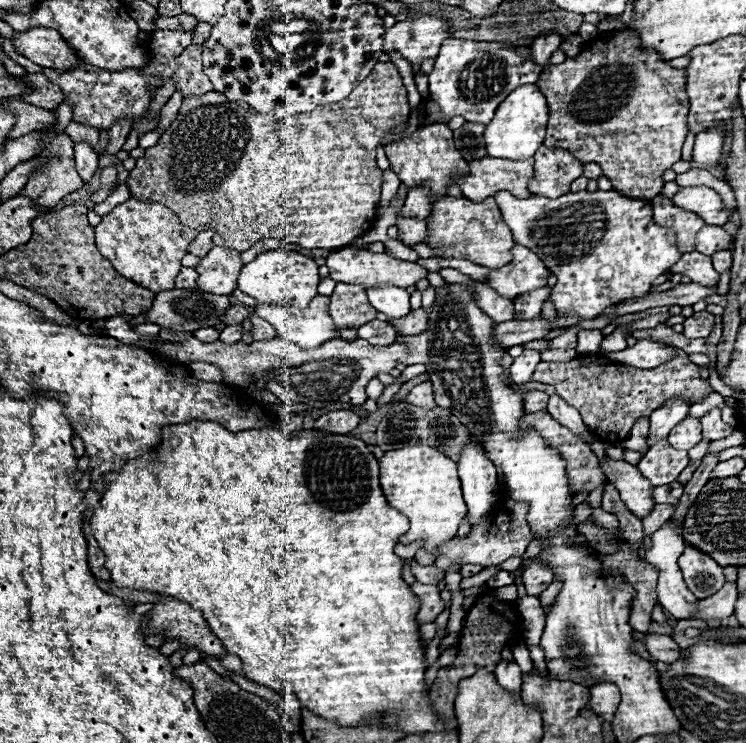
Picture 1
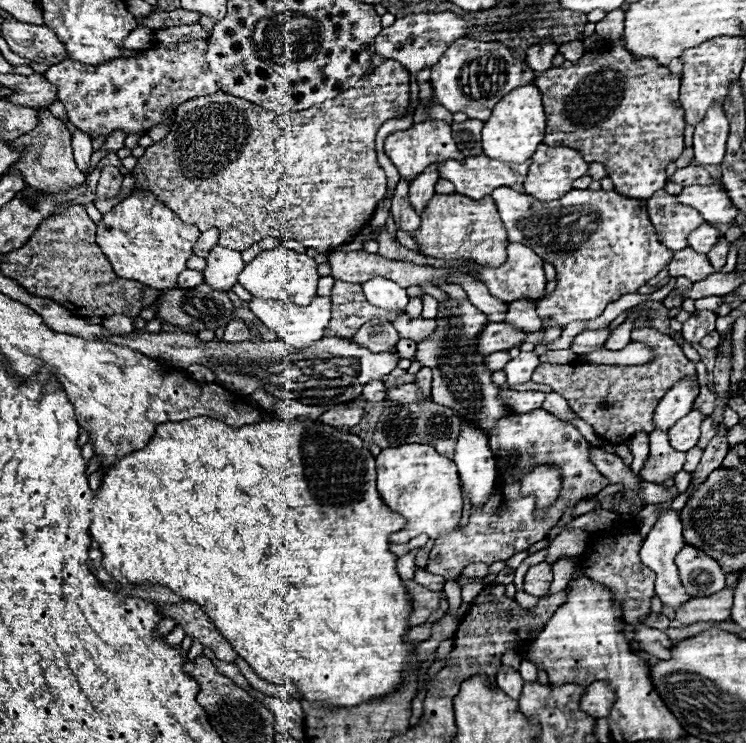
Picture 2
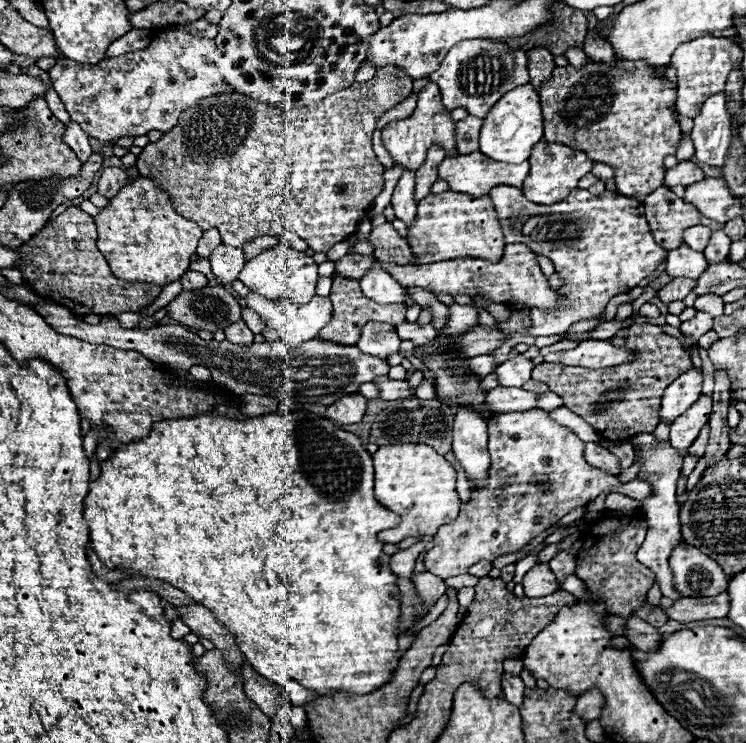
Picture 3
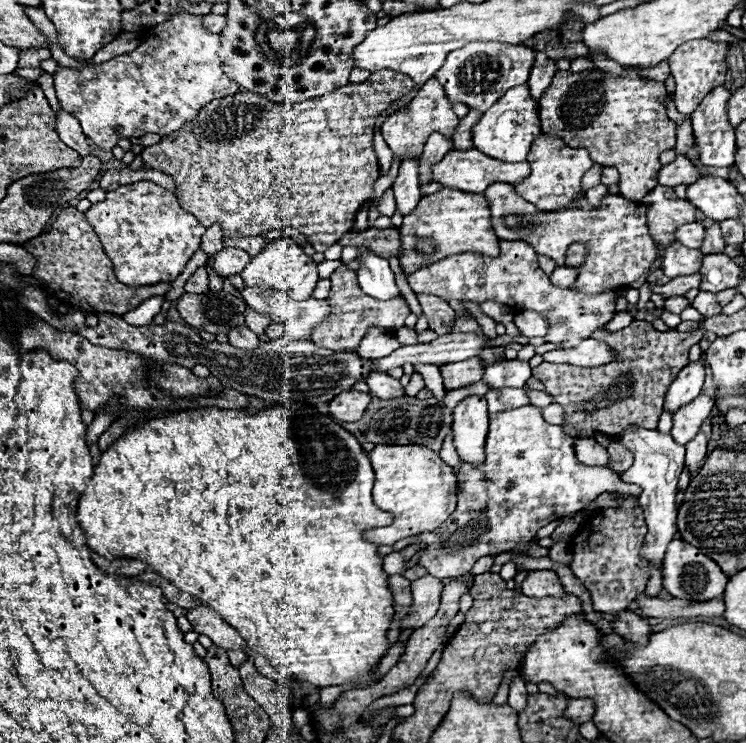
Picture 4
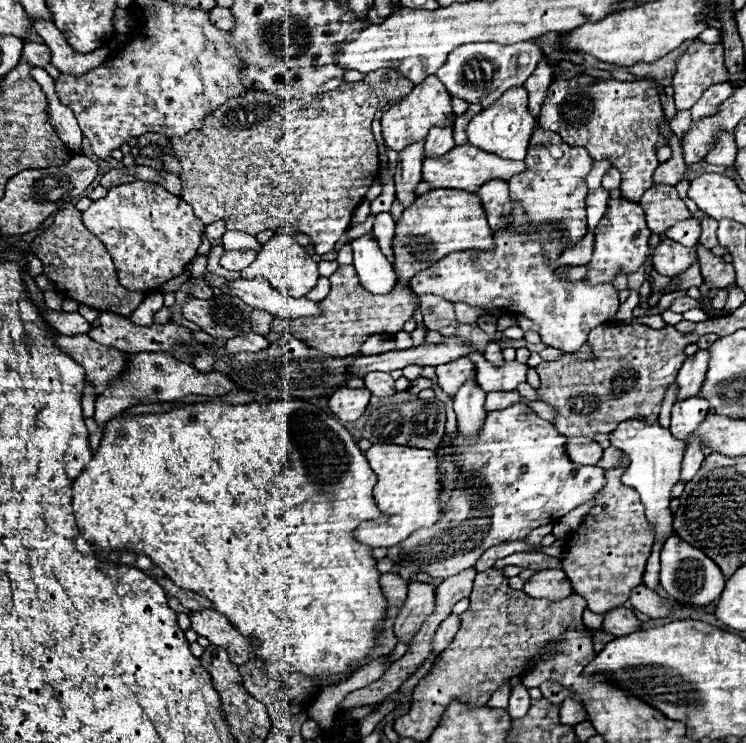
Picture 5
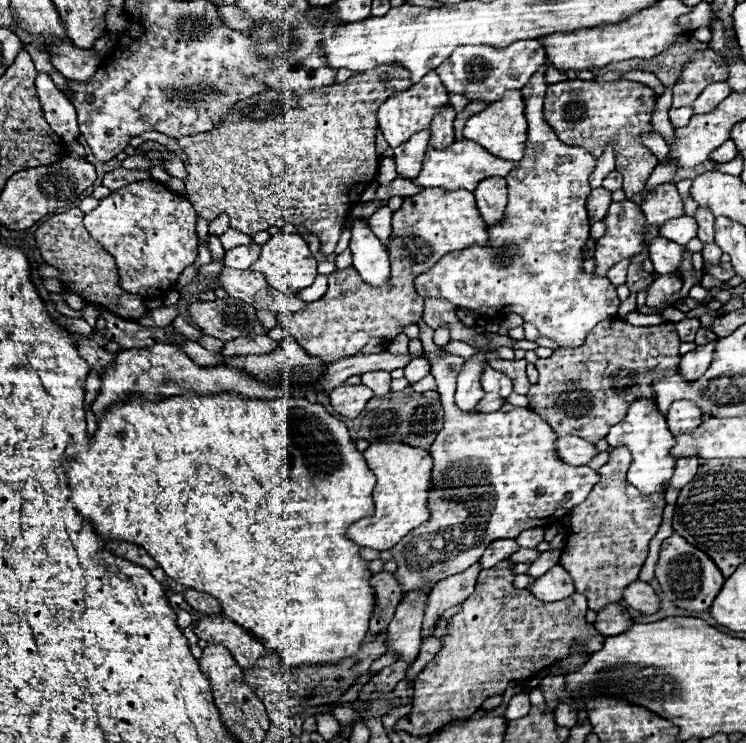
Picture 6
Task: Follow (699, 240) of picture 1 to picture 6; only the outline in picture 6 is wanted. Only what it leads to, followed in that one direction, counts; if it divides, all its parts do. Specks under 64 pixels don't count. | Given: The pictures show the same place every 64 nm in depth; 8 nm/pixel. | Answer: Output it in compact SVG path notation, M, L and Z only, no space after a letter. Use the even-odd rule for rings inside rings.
M678 216L678 218L672 218L660 226L660 236L668 238L680 246L686 246L688 240L692 236L696 236L696 228L698 226L692 216Z

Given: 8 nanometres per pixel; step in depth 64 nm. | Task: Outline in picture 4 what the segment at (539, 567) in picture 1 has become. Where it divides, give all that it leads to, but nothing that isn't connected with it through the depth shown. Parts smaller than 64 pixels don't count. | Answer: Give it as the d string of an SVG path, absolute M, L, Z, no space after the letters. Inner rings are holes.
M532 570L528 572L528 578L522 582L522 594L532 598L544 598L544 596L564 596L566 590L556 572Z

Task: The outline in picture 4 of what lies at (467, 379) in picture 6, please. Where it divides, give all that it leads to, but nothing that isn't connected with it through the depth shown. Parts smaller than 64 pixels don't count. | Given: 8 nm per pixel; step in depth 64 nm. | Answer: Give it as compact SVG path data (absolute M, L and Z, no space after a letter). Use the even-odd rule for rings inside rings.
M466 396L454 408L454 444L462 460L480 464L488 432L488 410L484 396Z

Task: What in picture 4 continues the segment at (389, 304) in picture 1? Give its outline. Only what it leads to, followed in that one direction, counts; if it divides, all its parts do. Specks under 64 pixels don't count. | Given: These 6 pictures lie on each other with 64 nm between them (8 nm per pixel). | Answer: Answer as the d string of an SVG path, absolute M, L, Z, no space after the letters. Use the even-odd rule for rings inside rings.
M358 246L358 282L362 290L378 300L390 300L400 294L396 282L394 282L394 272L388 266L388 260L382 256L374 254L368 246Z

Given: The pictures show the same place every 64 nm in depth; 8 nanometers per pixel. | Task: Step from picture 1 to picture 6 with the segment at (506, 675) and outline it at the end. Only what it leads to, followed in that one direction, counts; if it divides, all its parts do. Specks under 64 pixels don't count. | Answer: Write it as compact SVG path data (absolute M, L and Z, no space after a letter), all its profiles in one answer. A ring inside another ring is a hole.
M516 694L508 708L506 708L506 720L518 720L518 718L524 718L528 712L530 712L530 700L526 694Z

